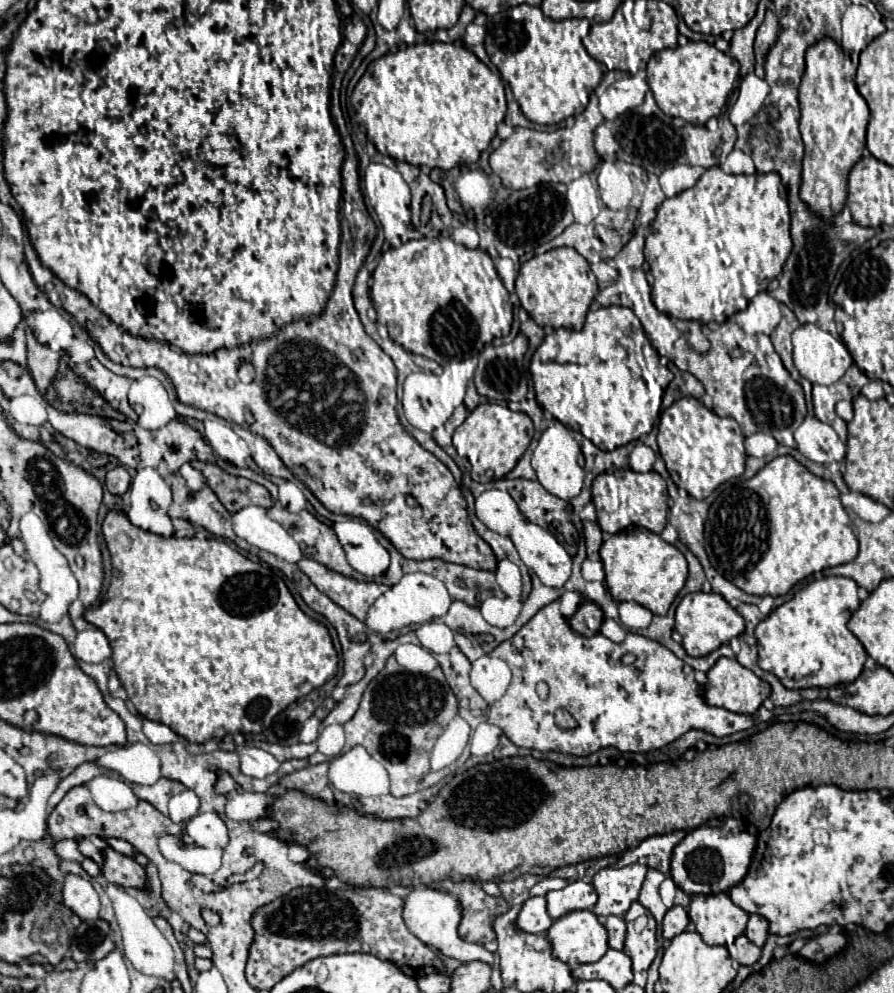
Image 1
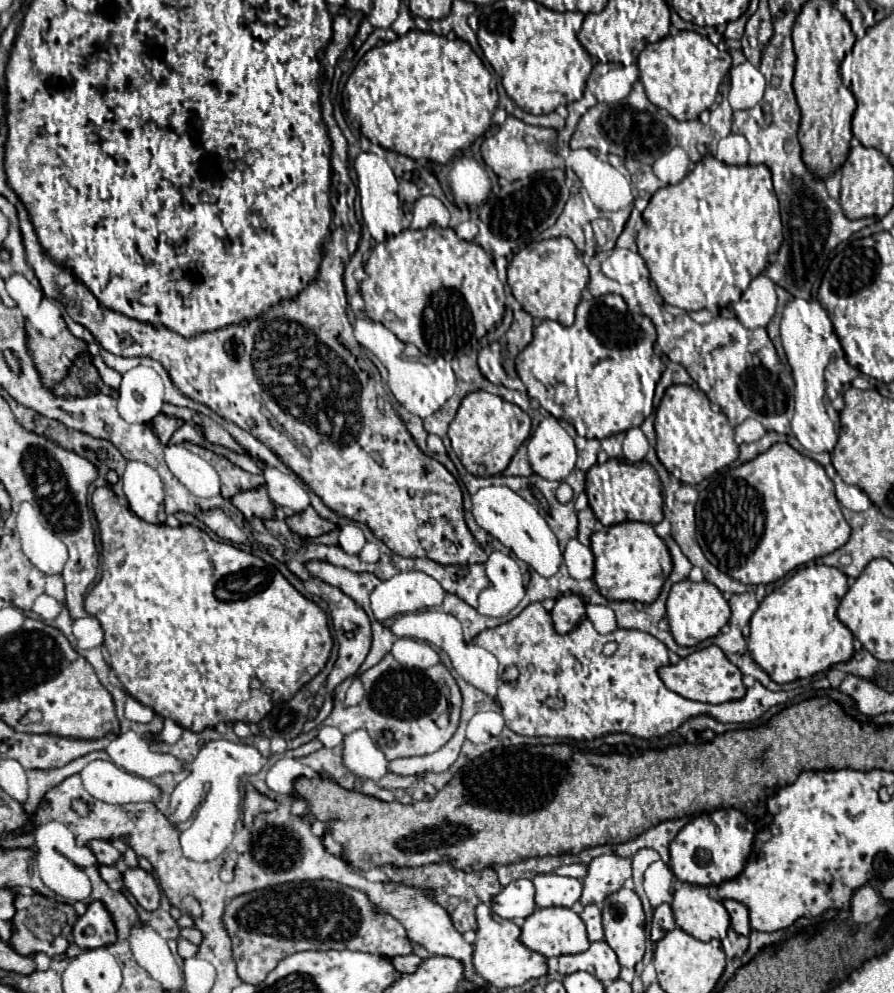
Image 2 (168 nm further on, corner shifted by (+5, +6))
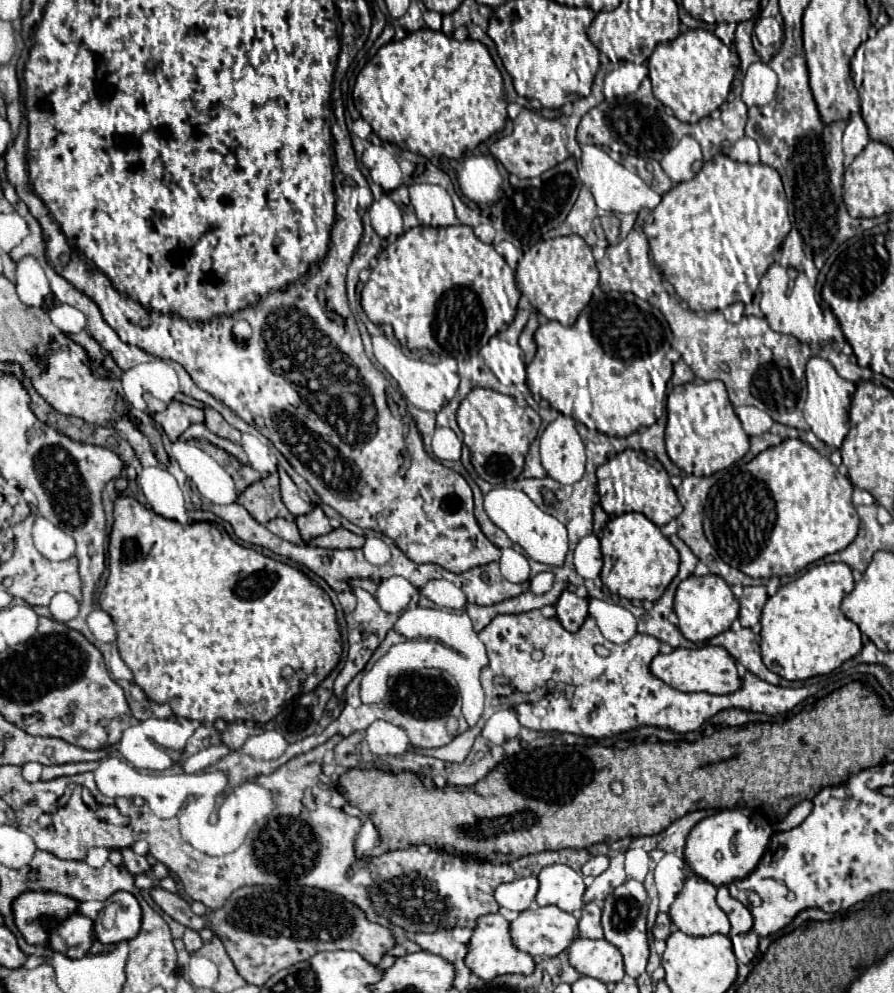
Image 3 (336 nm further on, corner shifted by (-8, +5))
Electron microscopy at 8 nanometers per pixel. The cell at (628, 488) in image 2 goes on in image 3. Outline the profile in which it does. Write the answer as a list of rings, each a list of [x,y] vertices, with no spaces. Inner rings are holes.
[[[625,449],[597,469],[597,493],[601,499],[599,503],[607,515],[623,515],[637,511],[659,527],[669,523],[683,511],[675,489],[669,483],[669,475],[661,467],[661,463],[657,459],[647,459],[641,451],[633,449]]]

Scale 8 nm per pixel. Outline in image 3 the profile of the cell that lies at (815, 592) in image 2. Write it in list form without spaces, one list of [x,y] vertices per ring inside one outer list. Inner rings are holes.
[[[845,563],[815,565],[799,579],[779,587],[765,603],[761,615],[763,663],[787,681],[803,681],[815,675],[827,675],[855,657],[863,647],[861,631],[841,613],[841,601],[853,587],[851,569]]]

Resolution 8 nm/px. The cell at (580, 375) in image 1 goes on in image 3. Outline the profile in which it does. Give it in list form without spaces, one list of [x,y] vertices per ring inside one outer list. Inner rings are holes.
[[[611,291],[593,297],[573,327],[549,321],[535,331],[537,353],[527,365],[527,387],[587,428],[627,437],[639,427],[653,425],[665,412],[667,382],[673,374],[673,364],[665,359],[669,341],[671,331],[659,309],[631,293]]]

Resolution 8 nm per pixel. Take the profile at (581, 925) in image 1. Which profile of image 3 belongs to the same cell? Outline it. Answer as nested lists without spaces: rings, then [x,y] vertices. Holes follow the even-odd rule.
[[[537,907],[537,909],[527,909],[523,913],[519,913],[519,917],[515,921],[511,921],[511,937],[517,949],[537,957],[537,955],[559,955],[563,951],[569,949],[569,945],[579,939],[579,921],[567,913],[561,911],[559,907]]]

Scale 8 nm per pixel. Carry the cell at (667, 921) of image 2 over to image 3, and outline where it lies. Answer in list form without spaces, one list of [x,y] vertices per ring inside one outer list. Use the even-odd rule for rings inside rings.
[[[659,913],[657,915],[657,921],[655,921],[655,927],[653,927],[653,935],[655,939],[667,939],[671,935],[671,917],[667,913]]]

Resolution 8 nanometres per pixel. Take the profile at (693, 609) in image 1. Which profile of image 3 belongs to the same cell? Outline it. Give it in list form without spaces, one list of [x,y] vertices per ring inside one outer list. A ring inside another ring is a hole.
[[[705,575],[705,577],[687,577],[679,583],[675,593],[675,613],[679,617],[679,631],[685,639],[693,643],[709,641],[711,637],[727,631],[731,623],[739,615],[739,601],[731,593],[731,587],[719,575]]]

